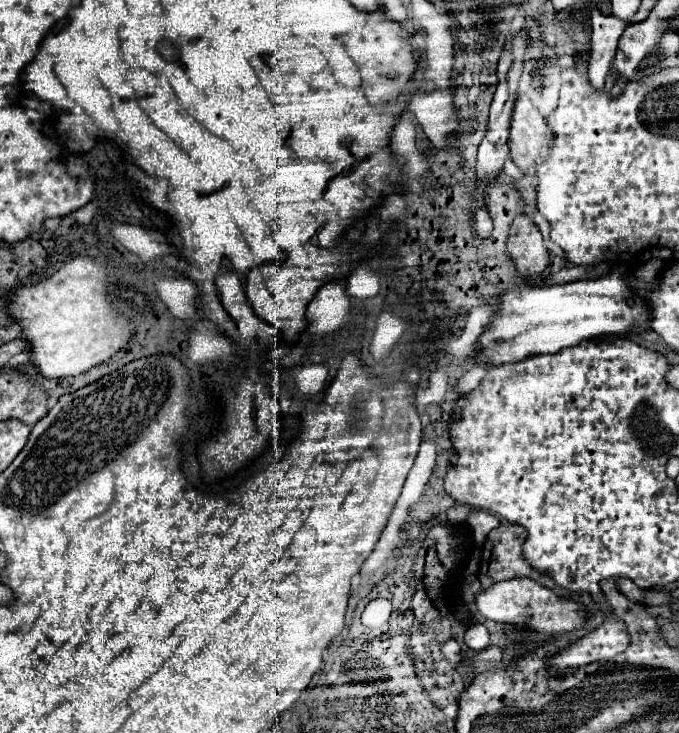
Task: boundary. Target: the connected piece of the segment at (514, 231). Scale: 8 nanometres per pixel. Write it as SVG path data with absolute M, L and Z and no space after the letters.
M517 215L507 241L507 253L513 257L517 271L523 277L543 273L549 265L549 251L543 245L541 231L533 217Z

